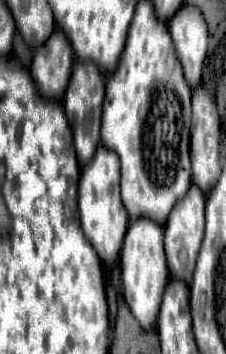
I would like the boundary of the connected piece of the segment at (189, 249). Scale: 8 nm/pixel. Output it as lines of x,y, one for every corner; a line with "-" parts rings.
191,185
191,189
187,191
187,197
183,197
179,205
175,205
165,225
165,255
167,255
167,267
171,273
171,279
191,285
195,259
199,253
199,245
203,241
203,229
205,229
205,195
199,193
195,185

